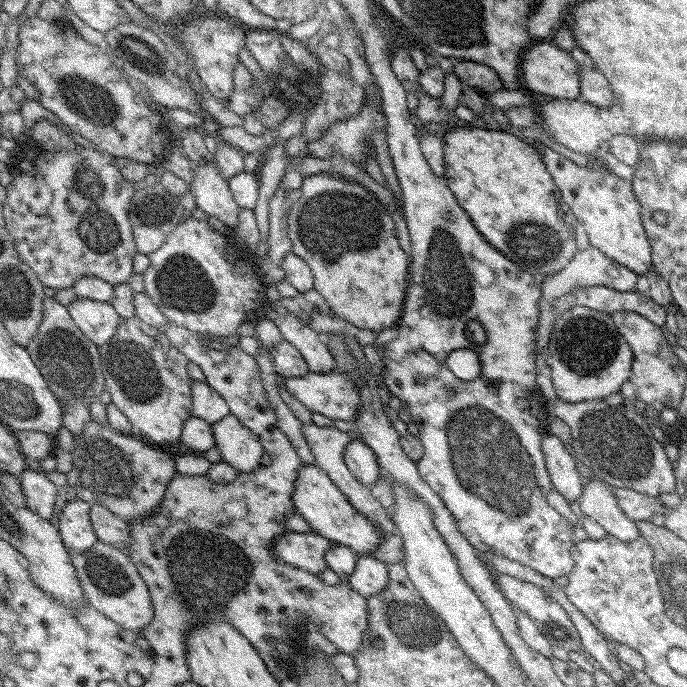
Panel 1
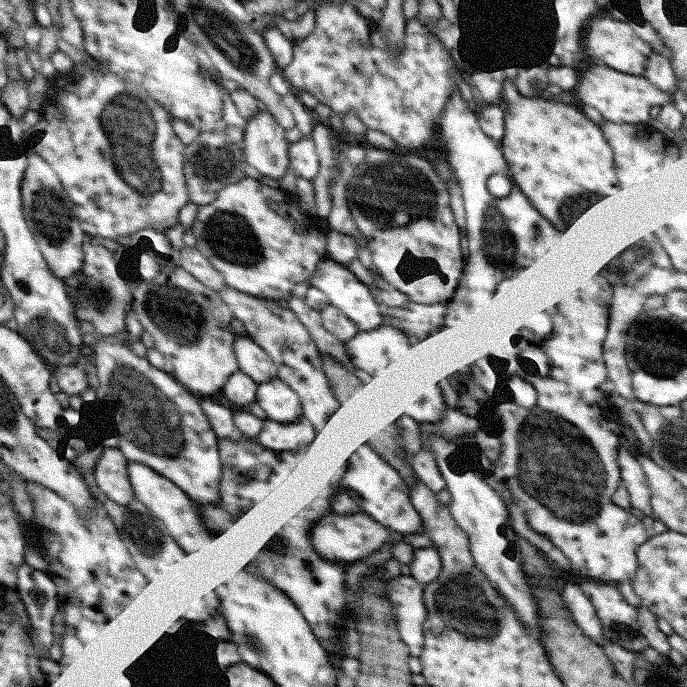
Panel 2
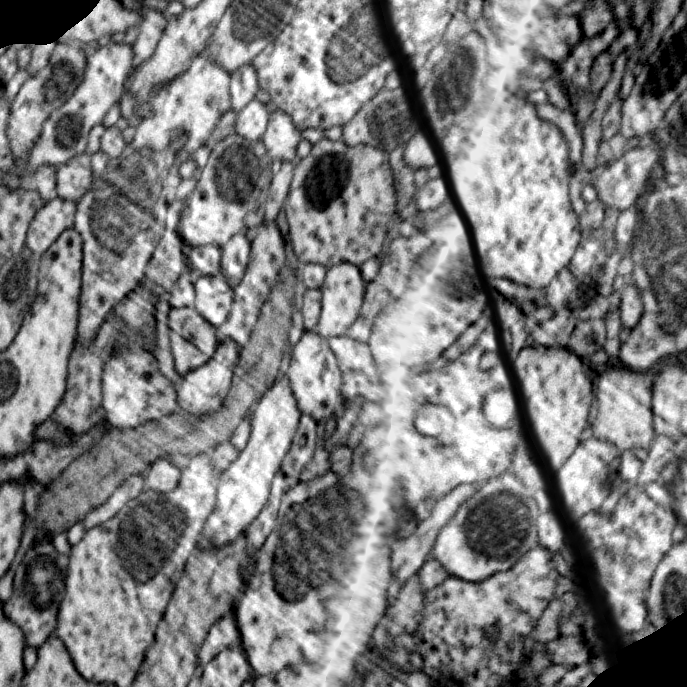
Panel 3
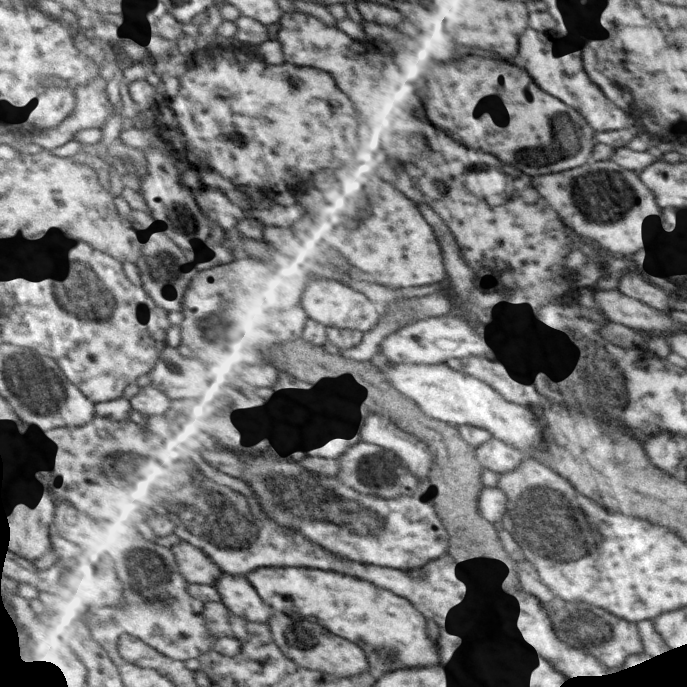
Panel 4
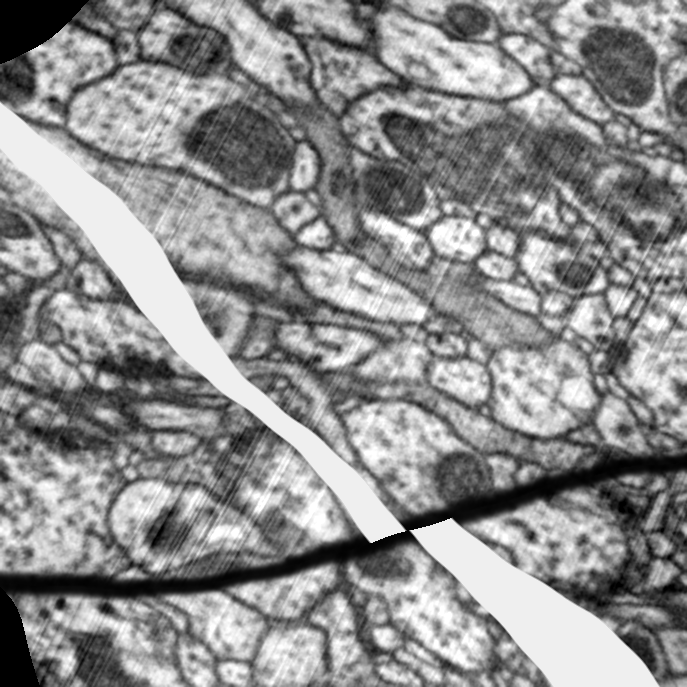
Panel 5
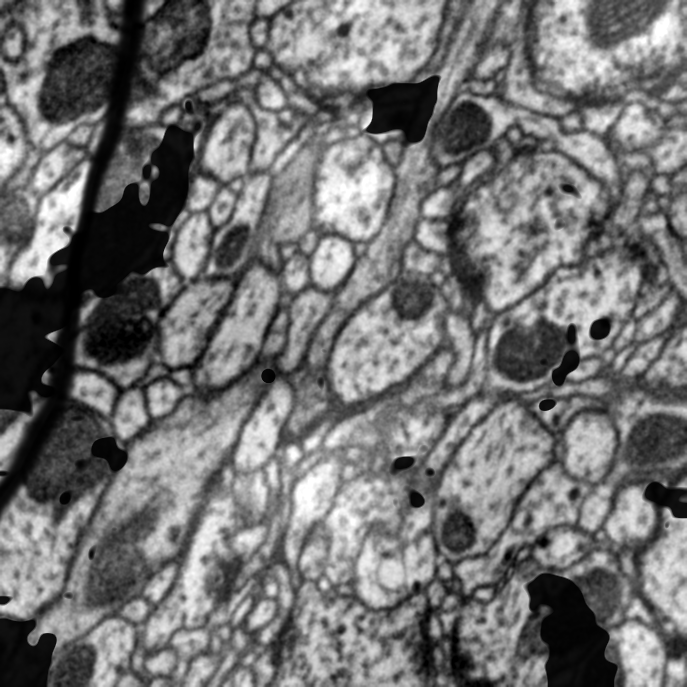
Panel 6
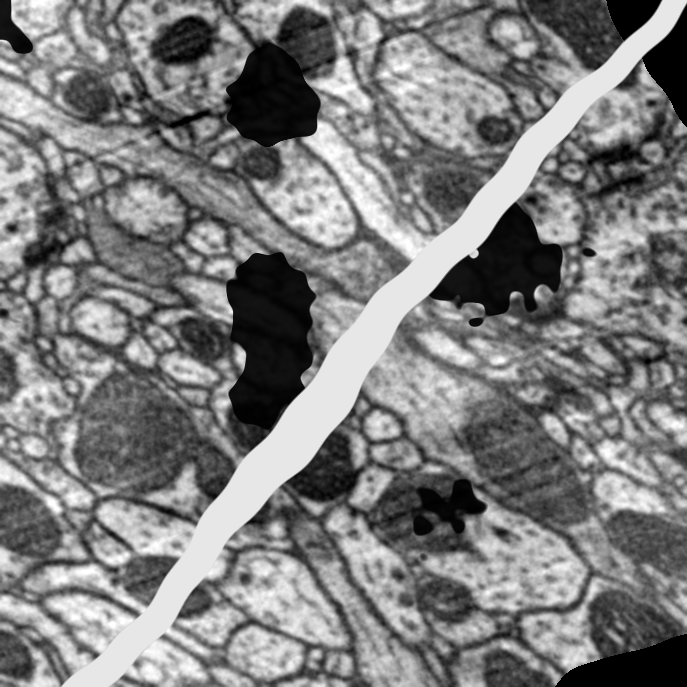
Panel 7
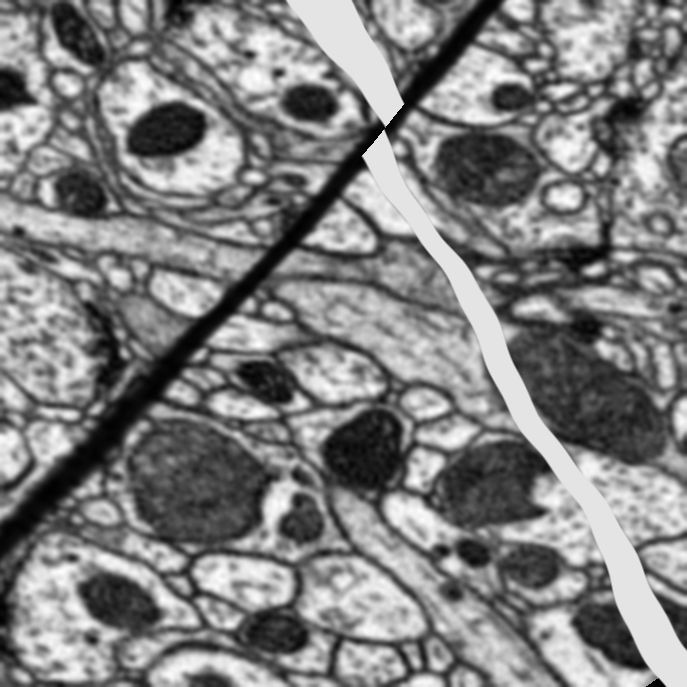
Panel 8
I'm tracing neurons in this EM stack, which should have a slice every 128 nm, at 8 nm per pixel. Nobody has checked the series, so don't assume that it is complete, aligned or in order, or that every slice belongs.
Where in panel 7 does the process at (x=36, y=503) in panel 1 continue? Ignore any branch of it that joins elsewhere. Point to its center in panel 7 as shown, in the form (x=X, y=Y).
(x=52, y=478)

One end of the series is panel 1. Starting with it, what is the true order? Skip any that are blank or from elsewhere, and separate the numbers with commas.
1, 2, 3, 4, 5, 6, 7, 8

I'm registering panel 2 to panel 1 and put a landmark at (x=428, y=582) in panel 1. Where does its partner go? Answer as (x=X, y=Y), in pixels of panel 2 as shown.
(x=491, y=577)

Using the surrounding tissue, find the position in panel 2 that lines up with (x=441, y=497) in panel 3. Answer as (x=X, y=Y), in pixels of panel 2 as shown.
(x=605, y=367)

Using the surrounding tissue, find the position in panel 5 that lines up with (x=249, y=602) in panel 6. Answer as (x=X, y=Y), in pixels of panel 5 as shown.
(x=102, y=386)

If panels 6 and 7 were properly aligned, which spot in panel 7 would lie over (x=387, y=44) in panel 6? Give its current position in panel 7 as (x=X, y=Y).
(x=9, y=174)

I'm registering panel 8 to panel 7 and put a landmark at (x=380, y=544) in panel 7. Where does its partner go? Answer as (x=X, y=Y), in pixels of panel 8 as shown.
(x=452, y=530)

